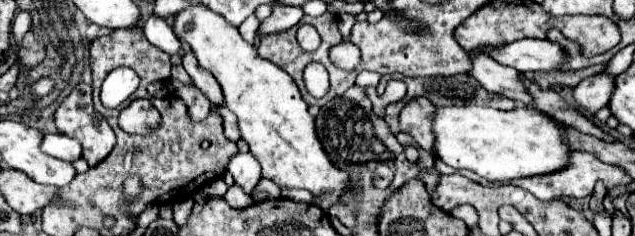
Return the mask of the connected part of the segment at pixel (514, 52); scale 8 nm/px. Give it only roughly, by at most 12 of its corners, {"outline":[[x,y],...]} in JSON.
{"outline":[[520,39],[502,47],[476,47],[500,65],[552,71],[564,53],[546,39]]}

